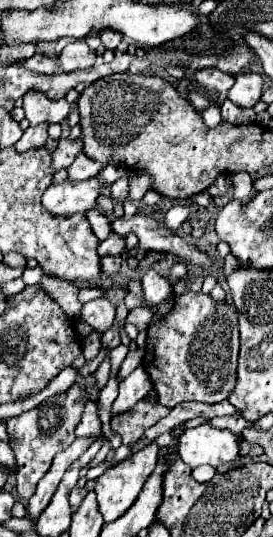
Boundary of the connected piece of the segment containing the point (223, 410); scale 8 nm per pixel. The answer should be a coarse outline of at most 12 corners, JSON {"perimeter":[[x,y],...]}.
{"perimeter":[[182,402],[144,432],[132,452],[192,418],[240,416],[228,404]]}

